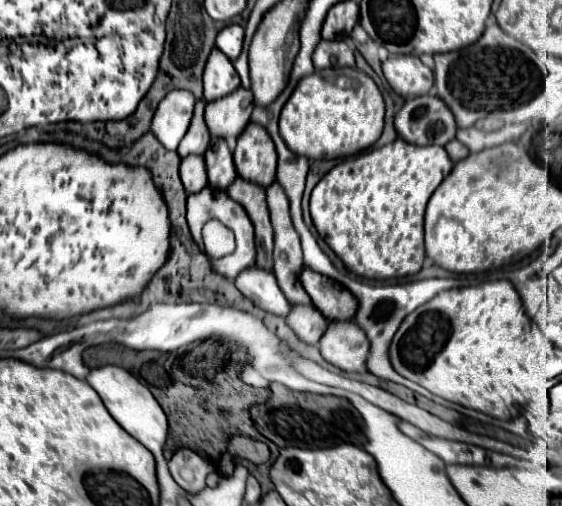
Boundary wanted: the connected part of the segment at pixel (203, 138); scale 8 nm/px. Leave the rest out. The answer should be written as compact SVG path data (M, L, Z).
M196 100L194 118L190 122L190 130L186 132L186 138L182 138L182 142L178 146L178 154L180 156L188 156L188 154L204 156L204 152L208 150L210 132L206 130L206 122L204 122L204 106L206 106L206 102Z

